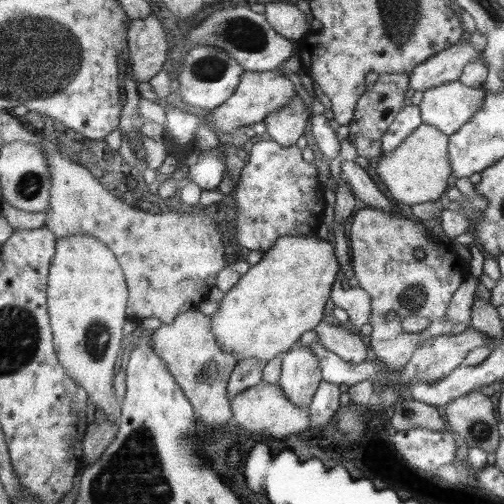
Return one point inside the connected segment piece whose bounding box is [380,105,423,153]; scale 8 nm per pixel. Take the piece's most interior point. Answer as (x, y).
(409, 117)

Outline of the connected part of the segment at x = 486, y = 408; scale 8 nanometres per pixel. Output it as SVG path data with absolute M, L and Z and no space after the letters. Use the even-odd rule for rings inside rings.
M476 390L447 406L445 413L452 430L464 439L468 448L482 448L487 453L498 448L501 435L490 396Z

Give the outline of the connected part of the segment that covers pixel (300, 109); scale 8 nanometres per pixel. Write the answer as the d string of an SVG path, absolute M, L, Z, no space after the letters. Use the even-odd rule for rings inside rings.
M298 93L284 107L266 116L266 134L280 146L296 145L304 132L308 108Z

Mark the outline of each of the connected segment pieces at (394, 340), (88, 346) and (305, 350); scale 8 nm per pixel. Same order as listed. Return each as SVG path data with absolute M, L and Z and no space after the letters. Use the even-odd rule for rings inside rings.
M364 207L356 211L350 224L351 274L355 283L363 288L371 298L371 315L369 324L372 326L369 348L376 352L378 362L384 363L385 368L393 373L405 369L411 360L414 349L422 345L426 339L440 335L457 335L464 332L468 326L462 322L446 320L446 309L456 289L466 280L469 273L469 263L455 251L451 244L436 240L431 232L431 224L418 223L395 213ZM420 248L425 257L421 260L415 256L415 250ZM408 316L424 316L430 320L427 329L410 333L402 329L402 320Z
M74 234L57 239L56 252L50 262L47 280L47 306L54 350L66 375L86 392L87 398L96 409L101 408L112 420L120 416L122 405L122 402L116 399L113 383L116 358L124 341L124 322L128 319L126 314L128 295L125 276L116 256L98 238L92 238L90 234Z
M293 346L281 357L279 386L293 406L307 408L321 384L321 371L316 354L309 347Z

